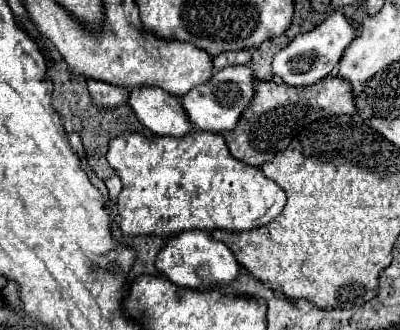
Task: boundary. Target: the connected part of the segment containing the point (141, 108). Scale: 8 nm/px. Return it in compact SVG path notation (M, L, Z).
M158 87L130 91L128 105L134 109L138 121L156 135L186 137L194 131L178 97Z

